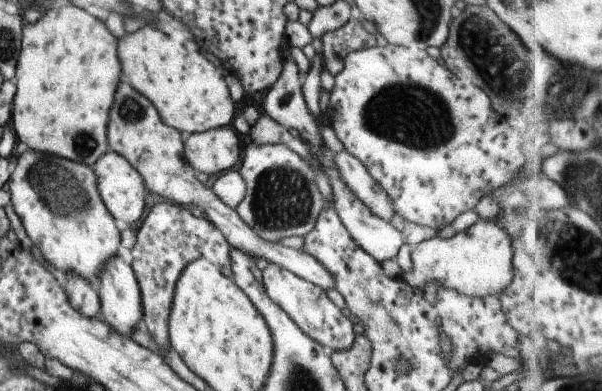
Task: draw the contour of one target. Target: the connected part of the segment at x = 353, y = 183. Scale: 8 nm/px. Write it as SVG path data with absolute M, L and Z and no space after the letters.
M344 150L335 154L335 162L344 183L350 188L352 193L359 197L359 200L371 209L378 217L390 222L400 233L404 229L404 224L408 221L399 216L391 199L385 191L371 178L371 175L363 168L357 159L354 159Z

